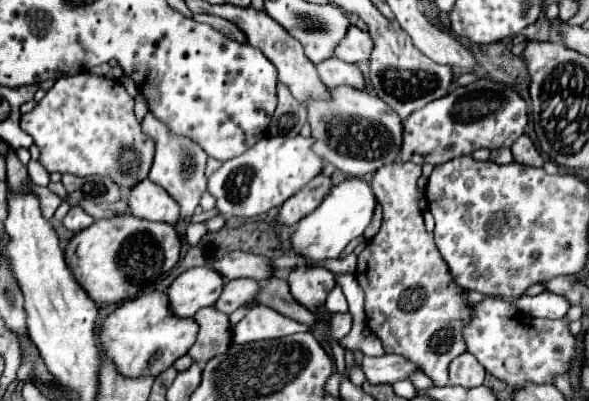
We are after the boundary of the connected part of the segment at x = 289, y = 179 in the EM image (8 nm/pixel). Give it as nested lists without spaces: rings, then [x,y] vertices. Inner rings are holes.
[[[266,136],[244,154],[226,160],[222,168],[208,178],[208,192],[216,196],[216,208],[220,210],[220,214],[224,214],[226,218],[256,218],[272,208],[282,206],[324,168],[324,160],[314,154],[312,144],[312,136]]]

